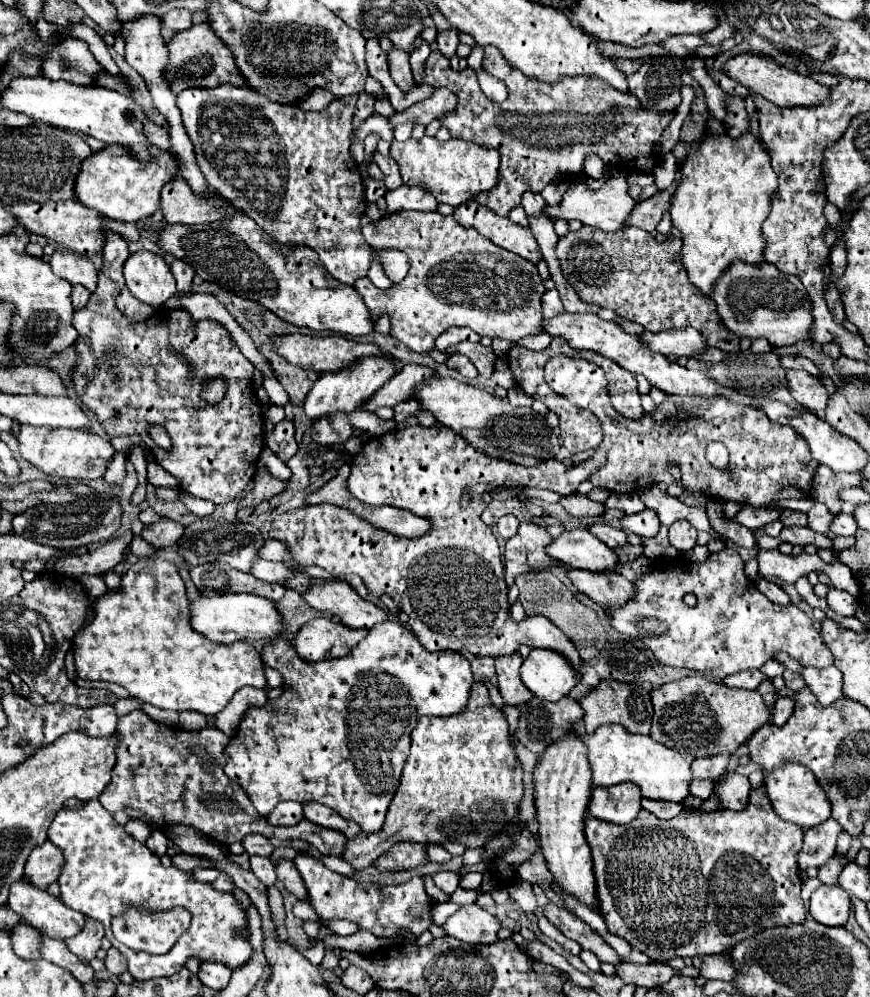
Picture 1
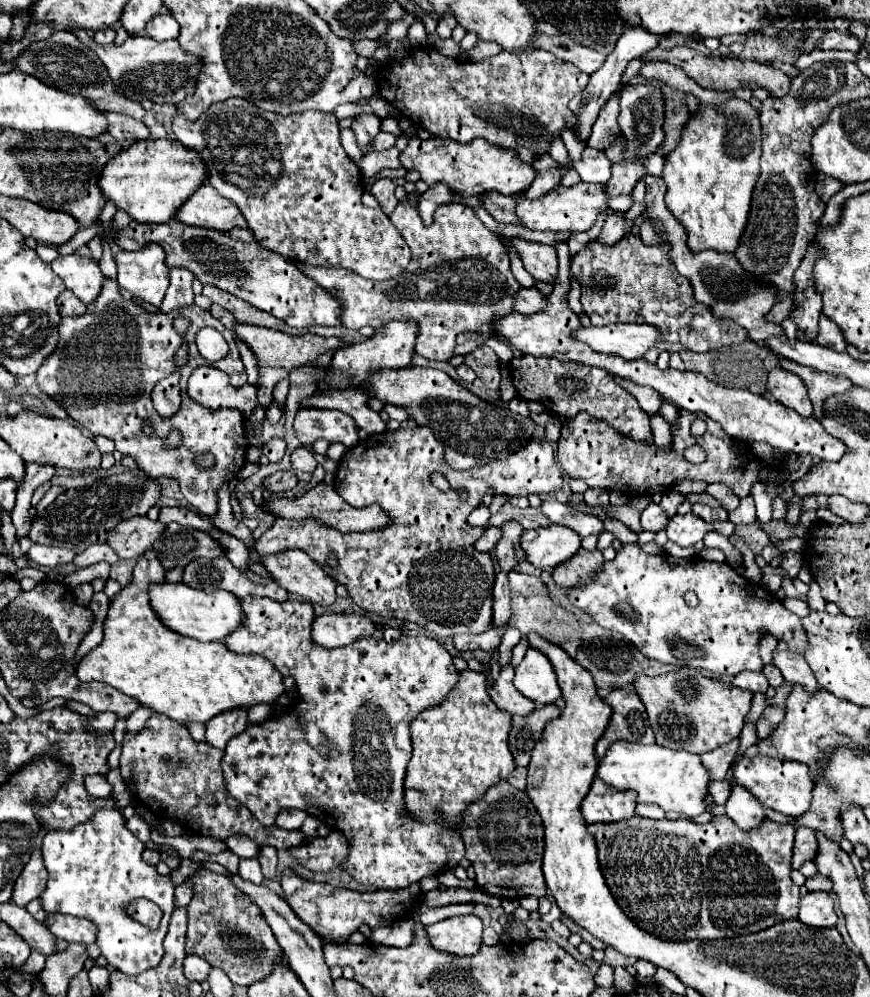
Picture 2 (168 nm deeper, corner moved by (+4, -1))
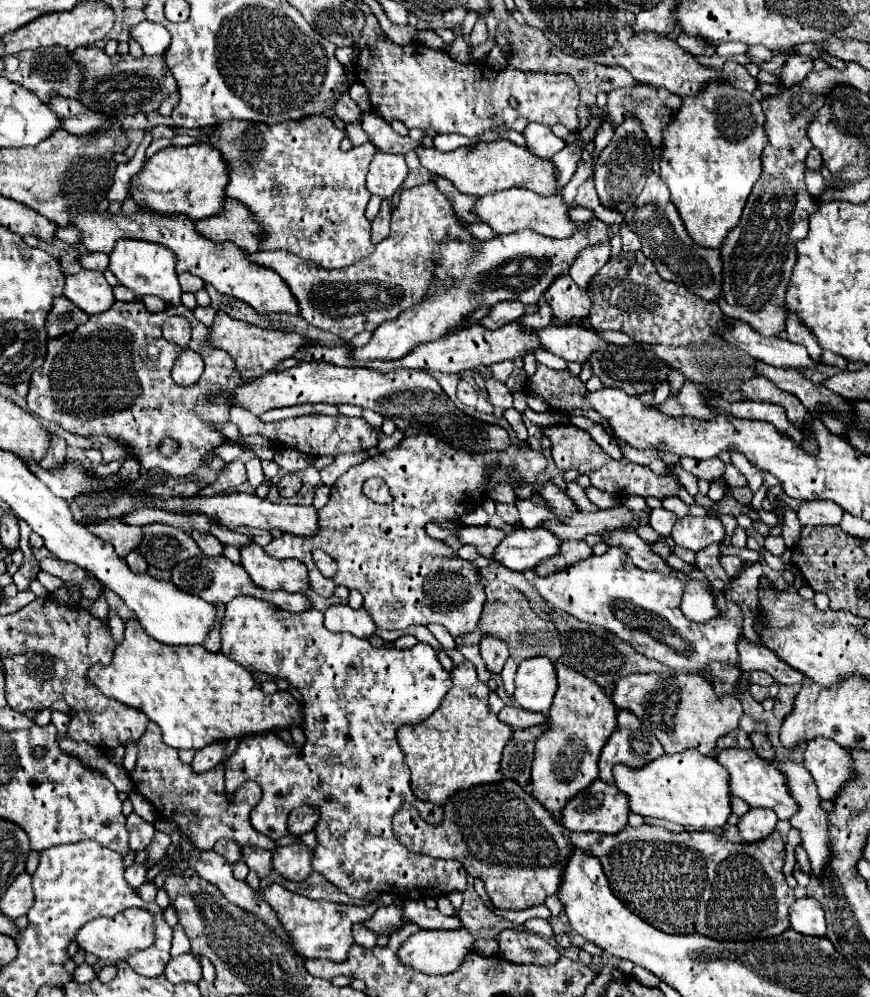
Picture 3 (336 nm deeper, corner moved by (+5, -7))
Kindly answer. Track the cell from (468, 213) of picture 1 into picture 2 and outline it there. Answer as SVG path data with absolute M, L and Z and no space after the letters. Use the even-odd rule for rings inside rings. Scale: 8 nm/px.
M495 233L495 235L499 237L499 241L501 241L507 249L513 247L513 249L517 251L517 255L519 255L519 259L523 261L525 269L527 269L537 281L549 281L549 283L555 281L555 277L557 277L557 251L555 251L555 247L543 245L543 243L537 243L537 241L527 241L527 239L521 239L521 237L505 237L505 235L499 235L499 233Z

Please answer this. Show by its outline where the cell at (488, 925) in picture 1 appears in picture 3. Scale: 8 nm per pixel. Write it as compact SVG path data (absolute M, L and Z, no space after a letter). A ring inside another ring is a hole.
M460 927L456 931L422 929L422 931L410 935L410 939L406 939L406 943L400 945L400 949L396 953L398 953L398 959L404 965L412 967L414 971L420 971L420 973L426 973L426 975L448 975L450 971L456 971L456 967L460 967L466 953L472 951L472 943L474 943L474 937L464 927Z

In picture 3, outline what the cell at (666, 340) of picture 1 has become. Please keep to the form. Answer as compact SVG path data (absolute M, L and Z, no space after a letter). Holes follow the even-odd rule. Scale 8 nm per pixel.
M562 325L562 327L542 327L538 331L534 331L536 337L540 339L542 349L566 359L566 361L578 361L584 363L588 359L588 355L592 355L594 351L600 351L606 347L606 341L600 339L592 329L584 329L582 325Z

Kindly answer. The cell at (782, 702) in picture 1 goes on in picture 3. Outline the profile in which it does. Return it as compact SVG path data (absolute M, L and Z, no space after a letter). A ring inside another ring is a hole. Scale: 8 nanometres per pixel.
M750 733L750 739L754 743L754 751L764 759L764 761L772 761L774 759L774 747L768 741L768 737L764 733Z

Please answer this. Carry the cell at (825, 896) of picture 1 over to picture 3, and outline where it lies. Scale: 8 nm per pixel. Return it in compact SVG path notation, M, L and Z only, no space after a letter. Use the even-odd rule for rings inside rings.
M810 897L796 899L790 905L790 923L792 923L792 929L802 935L816 935L816 937L826 935L824 909L816 899L810 899Z

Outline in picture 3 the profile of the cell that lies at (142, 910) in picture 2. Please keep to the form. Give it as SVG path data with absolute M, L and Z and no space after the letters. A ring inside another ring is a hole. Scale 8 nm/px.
M126 909L124 913L118 913L116 917L98 917L88 921L76 935L76 943L86 951L96 955L98 959L120 963L128 959L128 955L148 949L154 941L154 927L152 927L152 915L144 909Z

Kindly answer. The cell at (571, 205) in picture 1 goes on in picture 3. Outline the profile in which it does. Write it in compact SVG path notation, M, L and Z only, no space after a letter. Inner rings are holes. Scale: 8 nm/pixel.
M506 189L506 191L498 191L492 195L480 197L474 203L472 213L482 223L488 223L498 235L514 233L514 231L522 231L522 229L532 229L532 231L546 235L546 237L566 237L566 235L572 235L576 229L576 223L570 221L566 215L568 209L570 207L564 205L558 195L540 197L528 189Z

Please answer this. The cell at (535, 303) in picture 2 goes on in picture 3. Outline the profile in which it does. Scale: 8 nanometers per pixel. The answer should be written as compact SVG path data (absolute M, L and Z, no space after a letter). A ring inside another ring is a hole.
M496 303L488 315L484 315L484 319L480 319L480 325L488 327L488 329L498 329L502 325L508 325L516 319L520 319L524 315L524 305L522 303Z

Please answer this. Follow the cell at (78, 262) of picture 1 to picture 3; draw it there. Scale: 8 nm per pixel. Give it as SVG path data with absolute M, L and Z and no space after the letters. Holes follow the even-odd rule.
M82 269L78 275L66 277L64 295L88 315L98 315L114 305L114 293L104 273Z

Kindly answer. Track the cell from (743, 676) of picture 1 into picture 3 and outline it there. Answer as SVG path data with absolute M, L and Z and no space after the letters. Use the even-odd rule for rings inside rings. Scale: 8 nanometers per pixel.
M750 685L750 695L756 699L756 701L764 701L768 697L776 697L778 693L778 685L770 685L770 687L762 687L762 685Z

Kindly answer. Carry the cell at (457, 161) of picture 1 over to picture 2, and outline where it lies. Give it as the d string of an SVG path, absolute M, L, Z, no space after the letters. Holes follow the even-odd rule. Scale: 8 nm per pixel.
M411 137L405 151L401 151L399 161L407 171L417 171L421 175L421 181L425 181L429 187L437 183L445 183L459 197L481 195L485 191L515 195L521 189L527 189L533 177L537 175L529 165L521 163L513 151L501 149L485 139L473 139L471 143L461 145L455 141L443 141L443 139L423 141L419 137Z

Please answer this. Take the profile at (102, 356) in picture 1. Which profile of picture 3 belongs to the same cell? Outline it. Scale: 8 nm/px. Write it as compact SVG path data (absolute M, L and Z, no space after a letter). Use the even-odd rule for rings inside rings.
M116 301L114 303L114 307L110 309L110 311L104 311L104 313L100 313L100 315L92 315L90 317L90 321L88 323L84 323L84 325L80 325L74 333L68 333L68 335L62 335L62 337L58 337L58 339L52 339L50 343L48 343L48 353L46 353L46 361L44 361L44 365L32 375L32 379L30 379L30 391L28 391L28 397L26 397L26 401L28 401L28 409L30 409L30 413L32 415L36 415L38 419L42 419L42 421L46 421L46 423L56 423L56 425L60 425L62 429L66 429L66 431L70 431L70 433L76 433L76 435L82 435L82 437L90 437L90 435L94 435L94 437L106 437L106 439L122 439L122 441L126 441L130 447L132 447L132 457L144 467L144 469L156 469L156 467L160 467L162 471L166 471L166 473L170 473L172 477L190 477L190 479L198 479L198 481L202 481L202 483L206 483L206 485L212 485L214 481L216 481L216 477L220 475L220 471L224 469L224 461L220 459L220 457L214 457L210 463L206 463L204 459L206 459L206 455L214 449L214 447L218 447L218 445L222 445L224 443L224 437L218 433L218 431L214 431L212 429L212 425L218 425L218 423L224 423L224 421L228 421L228 409L230 409L230 403L228 403L228 399L220 399L220 395L214 395L216 391L222 391L222 393L230 393L230 391L234 391L238 385L242 385L244 381L242 381L242 377L240 377L240 373L236 371L236 367L234 367L234 361L228 357L228 353L226 351L220 351L220 349L212 349L210 345L208 345L208 327L206 325L202 325L194 315L192 315L192 311L190 309L186 309L186 307L182 307L182 305L178 305L178 307L170 307L170 309L164 309L162 313L150 313L146 307L144 307L144 303L142 301L134 301L134 303L120 303L120 301ZM170 315L182 315L182 317L186 317L188 321L190 321L190 329L192 329L192 339L190 339L190 349L192 351L196 351L202 359L204 359L204 373L202 373L202 377L194 383L194 385L190 385L190 387L180 387L180 385L176 385L174 383L174 379L172 379L172 375L170 375L170 371L172 371L172 365L174 365L174 361L176 361L176 357L182 353L182 347L180 345L176 345L176 343L170 343L170 341L166 341L164 337L162 337L162 331L160 331L160 327L162 327L162 323L164 323L164 319L166 317L170 317ZM164 439L174 439L176 443L178 443L178 449L176 449L176 453L172 453L170 457L166 457L166 455L162 455L160 453L160 443L164 441Z

